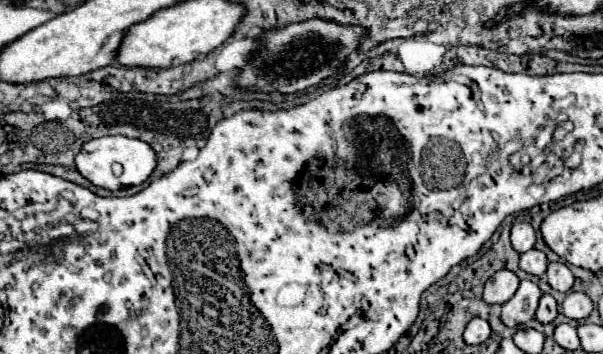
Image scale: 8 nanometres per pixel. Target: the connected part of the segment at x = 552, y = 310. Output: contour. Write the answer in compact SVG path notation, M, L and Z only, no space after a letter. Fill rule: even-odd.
M542 295L540 297L540 305L538 305L538 311L536 311L536 319L540 323L552 323L558 315L558 303L552 295Z

